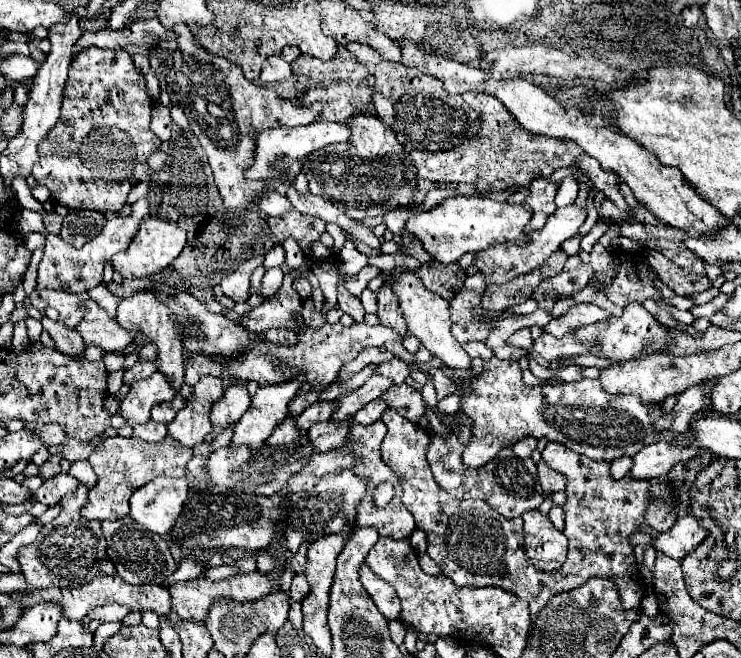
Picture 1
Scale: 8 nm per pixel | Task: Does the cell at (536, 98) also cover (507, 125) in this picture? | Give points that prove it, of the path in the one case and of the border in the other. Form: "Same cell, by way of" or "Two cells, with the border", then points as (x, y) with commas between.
Two cells, with the border (485, 92), (485, 94), (495, 95), (495, 98), (503, 102), (507, 110), (515, 115), (515, 118), (525, 130), (531, 131), (533, 134), (553, 137)

